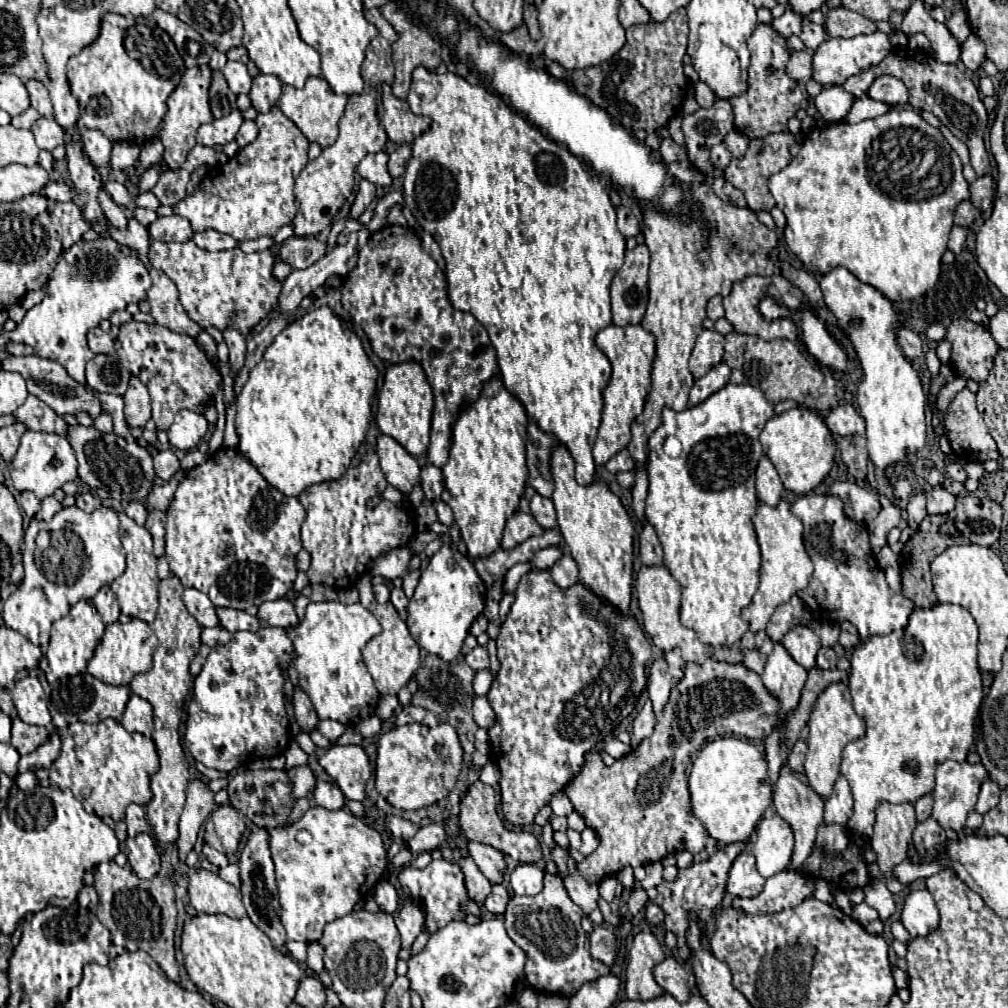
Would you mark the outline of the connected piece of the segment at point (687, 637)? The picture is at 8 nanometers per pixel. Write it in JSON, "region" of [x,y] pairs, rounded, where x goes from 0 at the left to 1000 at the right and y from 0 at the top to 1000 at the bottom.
{"region":[[[636,562],[630,575],[630,585],[634,593],[634,603],[638,607],[638,623],[646,631],[648,639],[656,643],[658,647],[666,643],[678,645],[678,655],[686,657],[697,657],[701,653],[701,641],[691,635],[691,629],[674,617],[674,595],[676,595],[676,581],[666,571],[666,567],[660,562]]]}

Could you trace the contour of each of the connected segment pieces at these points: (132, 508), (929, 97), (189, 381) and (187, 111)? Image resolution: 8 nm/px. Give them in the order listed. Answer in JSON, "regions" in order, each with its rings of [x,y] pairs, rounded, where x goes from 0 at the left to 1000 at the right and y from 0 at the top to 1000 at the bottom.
{"regions":[[[[130,498],[126,504],[124,504],[124,510],[134,516],[138,522],[144,520],[144,514],[146,514],[146,504],[142,498]]],[[[884,50],[874,63],[864,65],[864,67],[856,69],[854,73],[840,77],[836,87],[842,93],[846,93],[848,97],[854,97],[860,91],[860,87],[864,85],[864,81],[870,75],[874,75],[874,73],[884,73],[884,75],[896,79],[896,83],[902,89],[902,103],[908,109],[924,109],[953,141],[957,141],[961,145],[963,165],[969,171],[969,175],[975,175],[975,173],[983,171],[981,155],[979,155],[979,149],[975,145],[975,131],[977,131],[977,125],[979,125],[977,105],[973,101],[969,85],[949,65],[945,65],[945,63],[932,63],[920,52]]],[[[130,317],[120,321],[113,344],[121,364],[126,365],[148,385],[152,419],[156,421],[156,427],[168,427],[174,411],[182,405],[201,411],[219,383],[217,367],[209,361],[203,349],[197,347],[193,335],[189,333],[174,331],[168,325],[156,321]]],[[[188,67],[188,69],[184,69],[180,81],[176,83],[176,87],[172,89],[172,93],[166,99],[166,113],[160,121],[160,129],[158,129],[156,137],[164,145],[162,161],[166,163],[168,169],[178,169],[184,163],[188,151],[193,147],[195,127],[199,123],[211,121],[211,113],[207,109],[207,95],[205,95],[207,81],[209,81],[209,67],[203,67],[203,69],[201,67]]]]}

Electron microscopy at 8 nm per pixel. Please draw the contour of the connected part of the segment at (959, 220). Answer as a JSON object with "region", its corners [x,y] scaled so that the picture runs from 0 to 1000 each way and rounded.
{"region":[[[955,198],[949,206],[947,206],[947,224],[957,224],[961,226],[967,216],[971,214],[971,208],[961,200],[961,198]]]}

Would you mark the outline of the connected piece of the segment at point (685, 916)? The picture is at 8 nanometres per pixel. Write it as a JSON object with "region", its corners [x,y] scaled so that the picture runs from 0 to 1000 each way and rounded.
{"region":[[[721,837],[721,839],[715,839],[707,851],[703,851],[701,855],[695,855],[695,857],[688,857],[684,861],[678,861],[674,863],[672,871],[662,875],[658,873],[654,879],[652,879],[652,891],[646,893],[650,897],[654,897],[660,905],[660,921],[664,925],[668,925],[672,929],[672,940],[674,940],[674,948],[676,952],[682,952],[686,946],[684,946],[684,940],[680,937],[680,925],[682,925],[682,919],[686,915],[686,909],[684,905],[691,905],[693,907],[693,917],[695,921],[699,919],[699,913],[703,911],[705,903],[715,895],[717,887],[719,887],[719,873],[721,873],[721,865],[727,857],[727,853],[731,851],[731,847],[739,841],[739,837]]]}

